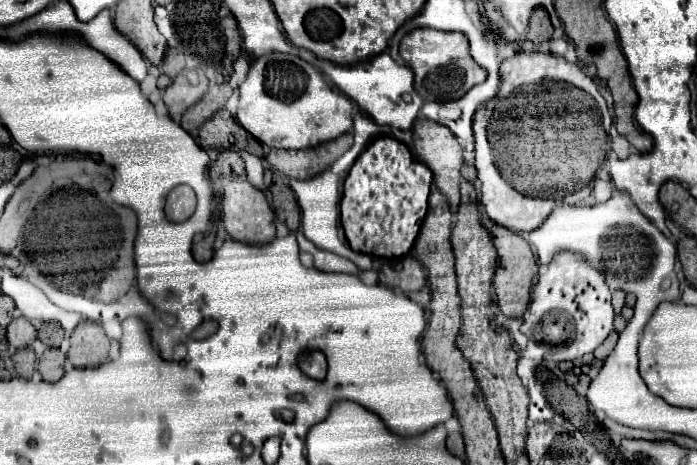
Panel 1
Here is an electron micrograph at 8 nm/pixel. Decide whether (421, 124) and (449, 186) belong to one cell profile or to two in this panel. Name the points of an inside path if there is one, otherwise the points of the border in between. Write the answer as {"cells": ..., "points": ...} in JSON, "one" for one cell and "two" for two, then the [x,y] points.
{"cells":"one","points":[[430,157]]}

